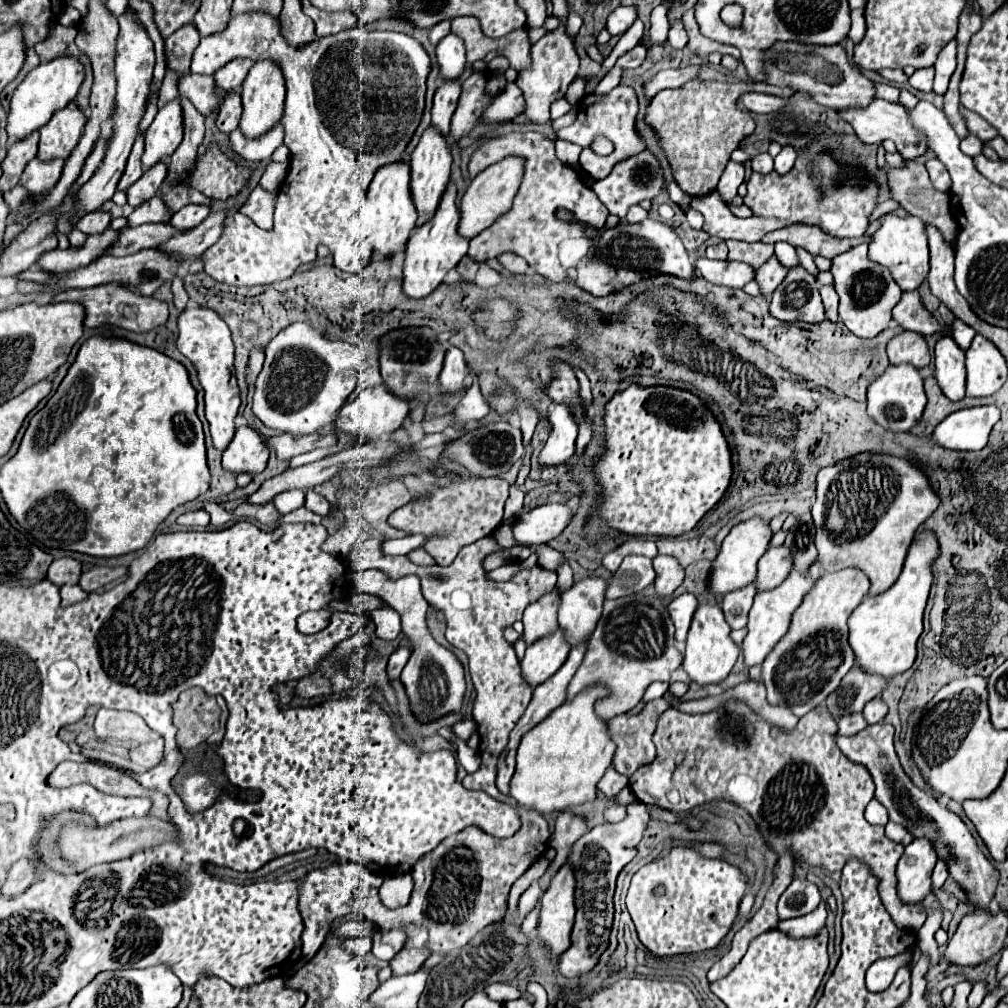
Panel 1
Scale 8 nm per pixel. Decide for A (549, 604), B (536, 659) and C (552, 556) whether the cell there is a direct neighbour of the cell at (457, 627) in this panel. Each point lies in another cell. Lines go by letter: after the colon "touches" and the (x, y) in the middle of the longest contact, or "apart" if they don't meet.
A: touches (536, 600)
B: touches (522, 678)
C: touches (547, 569)

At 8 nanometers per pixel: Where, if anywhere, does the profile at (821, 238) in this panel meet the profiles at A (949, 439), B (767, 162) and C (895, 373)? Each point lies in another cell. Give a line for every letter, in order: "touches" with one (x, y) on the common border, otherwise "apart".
A: apart
B: apart
C: apart

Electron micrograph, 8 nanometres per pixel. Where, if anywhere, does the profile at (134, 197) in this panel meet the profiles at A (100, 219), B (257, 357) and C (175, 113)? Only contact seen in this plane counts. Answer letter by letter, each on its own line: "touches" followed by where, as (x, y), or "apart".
A: apart
B: apart
C: touches (154, 164)

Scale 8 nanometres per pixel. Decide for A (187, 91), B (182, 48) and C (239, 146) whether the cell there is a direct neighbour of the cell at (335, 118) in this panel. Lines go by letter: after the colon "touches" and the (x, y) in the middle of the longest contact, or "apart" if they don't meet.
A: touches (200, 73)
B: touches (193, 52)
C: touches (283, 132)

